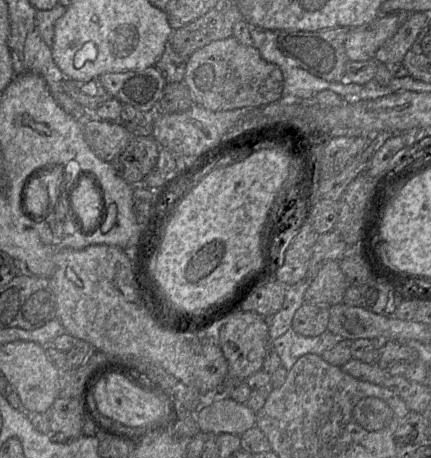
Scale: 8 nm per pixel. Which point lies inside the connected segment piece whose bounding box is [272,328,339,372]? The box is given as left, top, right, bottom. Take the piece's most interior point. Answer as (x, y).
(290, 346)

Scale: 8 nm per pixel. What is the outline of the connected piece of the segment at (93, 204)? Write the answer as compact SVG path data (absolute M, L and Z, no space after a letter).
M84 178L72 193L72 209L78 215L83 226L93 228L99 225L102 202L91 181Z

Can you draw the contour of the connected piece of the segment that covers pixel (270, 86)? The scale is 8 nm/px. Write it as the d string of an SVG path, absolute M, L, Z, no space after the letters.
M230 36L194 51L186 60L183 82L189 88L196 105L211 111L227 111L242 107L264 107L278 101L282 96L284 78L280 68L263 59L254 46L245 46Z

